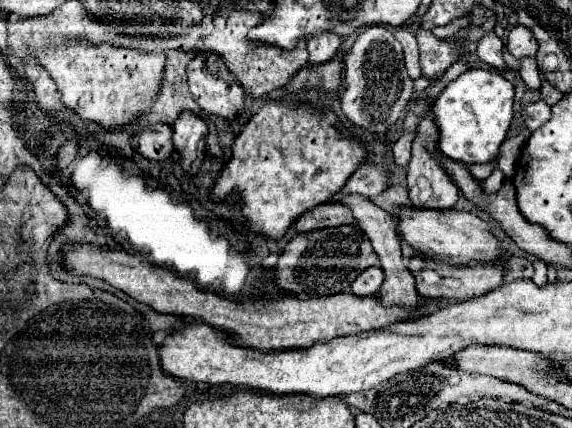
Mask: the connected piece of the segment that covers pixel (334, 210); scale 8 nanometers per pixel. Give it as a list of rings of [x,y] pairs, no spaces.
[[[324,203],[314,207],[312,211],[306,211],[296,223],[298,233],[306,231],[316,231],[316,229],[326,229],[326,227],[340,227],[340,225],[352,225],[356,223],[356,217],[348,207],[342,203]]]

